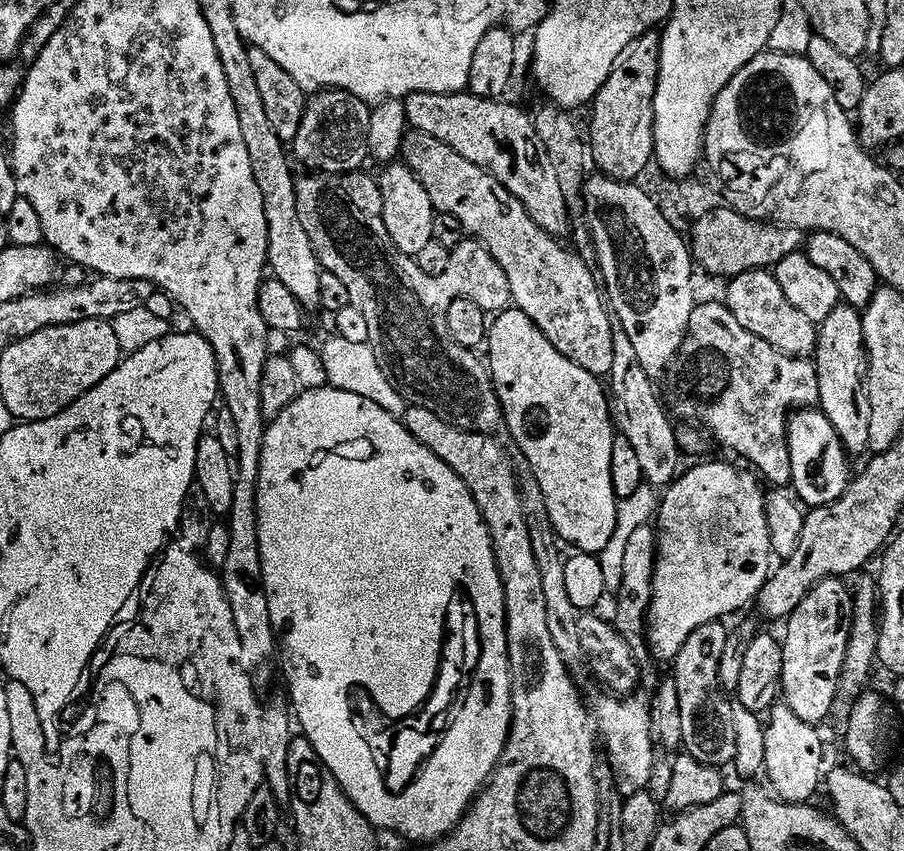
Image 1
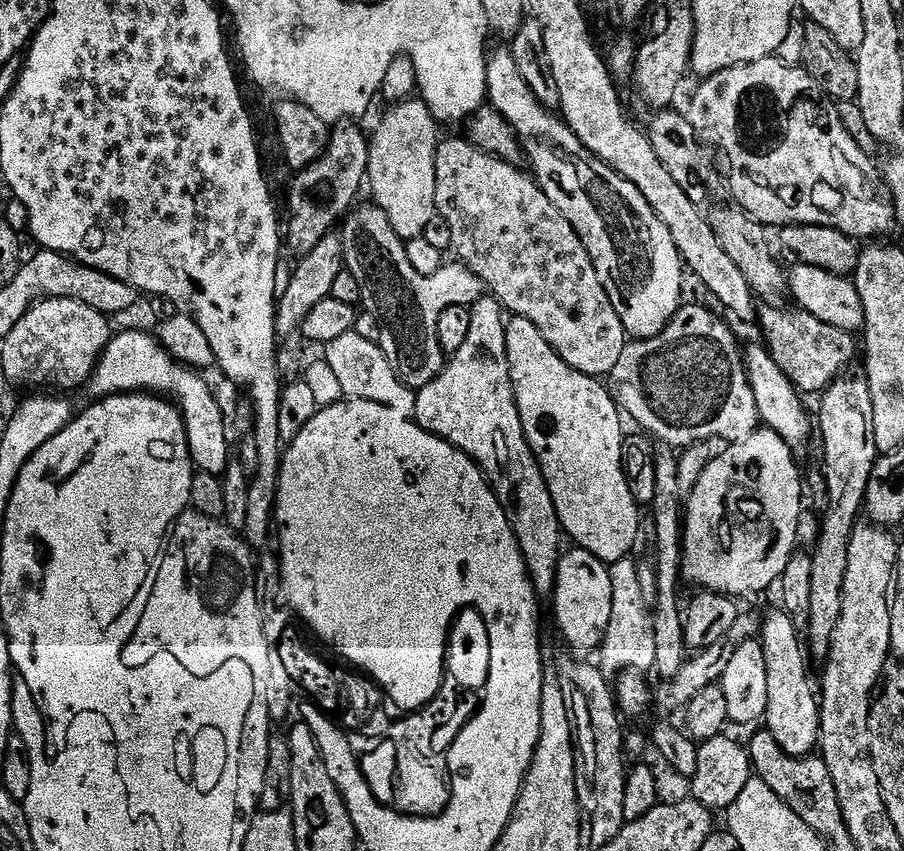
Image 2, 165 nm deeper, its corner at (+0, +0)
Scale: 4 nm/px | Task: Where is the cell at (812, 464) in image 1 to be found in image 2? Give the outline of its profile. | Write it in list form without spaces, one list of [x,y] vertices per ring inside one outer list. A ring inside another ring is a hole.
[[[759,343],[745,347],[742,352],[744,370],[748,373],[750,390],[754,390],[754,402],[758,406],[758,414],[763,427],[774,430],[790,446],[793,454],[801,454],[808,448],[808,435],[813,435],[814,420],[808,417],[808,412],[804,409],[801,393],[790,382],[790,378],[774,362],[772,353],[767,347]]]

